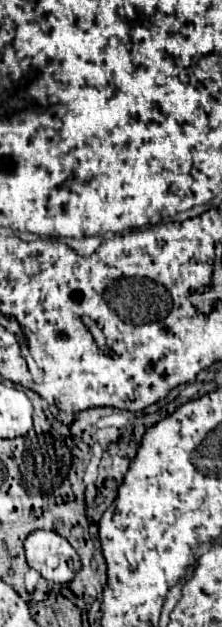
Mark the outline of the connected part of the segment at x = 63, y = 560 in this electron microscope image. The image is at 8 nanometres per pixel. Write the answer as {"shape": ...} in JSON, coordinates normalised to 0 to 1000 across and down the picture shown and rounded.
{"shape":[[[144,847],[117,863],[117,892],[198,923],[243,930],[306,930],[333,914],[333,876],[243,847]]]}

